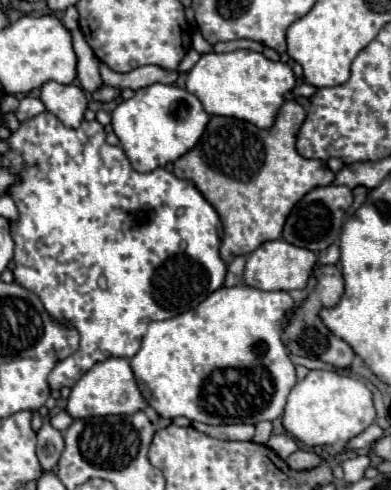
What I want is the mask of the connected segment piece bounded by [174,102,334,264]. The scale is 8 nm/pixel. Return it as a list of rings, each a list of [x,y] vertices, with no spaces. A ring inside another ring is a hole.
[[[284,102],[276,114],[274,126],[268,130],[260,130],[250,122],[242,122],[236,118],[212,116],[208,122],[206,132],[202,134],[200,142],[182,158],[174,162],[174,174],[184,180],[192,180],[196,188],[204,194],[204,198],[216,208],[222,224],[224,224],[224,238],[220,246],[220,258],[228,264],[234,256],[248,256],[254,252],[262,242],[278,240],[282,236],[284,222],[294,208],[294,204],[312,188],[328,186],[334,180],[332,170],[326,166],[324,160],[306,160],[302,158],[296,148],[296,132],[304,122],[304,108],[298,102]]]

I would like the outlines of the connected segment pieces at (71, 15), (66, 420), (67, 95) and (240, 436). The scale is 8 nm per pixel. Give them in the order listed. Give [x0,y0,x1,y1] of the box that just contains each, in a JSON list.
[[62,6,79,30],[50,410,72,432],[40,82,88,128],[192,422,254,440]]

